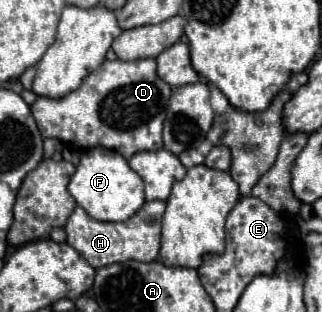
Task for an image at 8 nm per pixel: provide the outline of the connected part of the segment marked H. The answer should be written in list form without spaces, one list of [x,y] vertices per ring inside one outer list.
[[[153,200],[153,202],[145,202],[143,208],[125,222],[99,222],[99,220],[93,220],[83,208],[77,206],[65,226],[67,244],[73,246],[93,268],[101,268],[101,266],[107,266],[113,262],[125,262],[125,260],[151,262],[159,258],[163,212],[165,212],[165,202]]]

